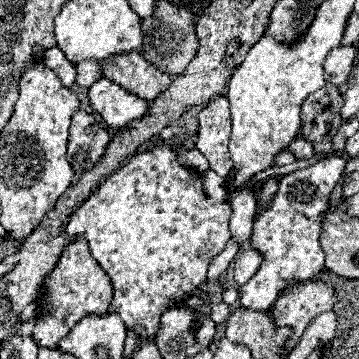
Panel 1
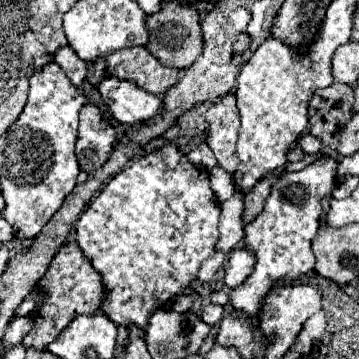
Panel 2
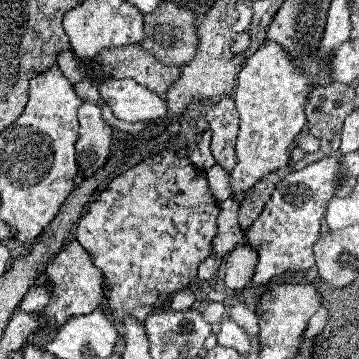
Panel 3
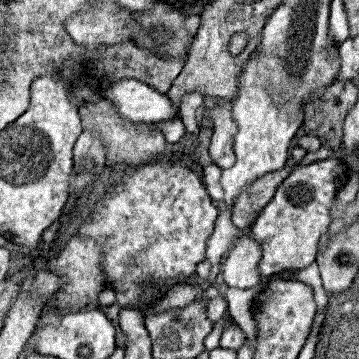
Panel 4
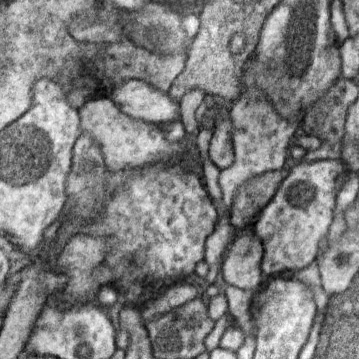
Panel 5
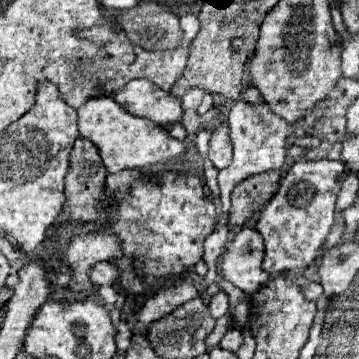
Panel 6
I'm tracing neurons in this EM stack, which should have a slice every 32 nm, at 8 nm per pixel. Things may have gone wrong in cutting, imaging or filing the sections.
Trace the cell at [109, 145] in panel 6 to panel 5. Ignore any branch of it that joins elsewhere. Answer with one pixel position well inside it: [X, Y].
[126, 144]

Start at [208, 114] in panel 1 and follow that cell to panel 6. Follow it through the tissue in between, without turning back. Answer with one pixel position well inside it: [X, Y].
[221, 150]

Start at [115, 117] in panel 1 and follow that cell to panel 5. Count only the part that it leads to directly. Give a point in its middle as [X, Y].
[138, 99]

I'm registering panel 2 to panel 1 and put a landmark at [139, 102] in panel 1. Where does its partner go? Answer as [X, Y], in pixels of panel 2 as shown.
[148, 99]

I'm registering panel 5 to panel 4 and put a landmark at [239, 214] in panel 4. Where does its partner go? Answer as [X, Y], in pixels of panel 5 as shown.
[239, 214]

